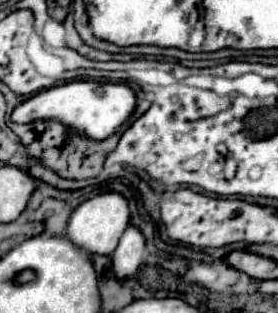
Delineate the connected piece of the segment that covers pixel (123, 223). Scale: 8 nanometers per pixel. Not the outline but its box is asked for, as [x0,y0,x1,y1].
[66,192,130,256]

